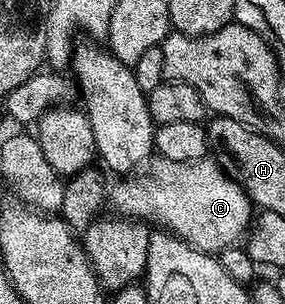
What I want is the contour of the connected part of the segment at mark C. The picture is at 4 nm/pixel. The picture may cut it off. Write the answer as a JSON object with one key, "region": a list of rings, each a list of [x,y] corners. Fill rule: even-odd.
{"region":[[[150,157],[144,168],[111,186],[107,202],[118,215],[144,220],[206,252],[220,252],[240,243],[255,217],[255,207],[244,188],[208,157],[197,162]]]}

